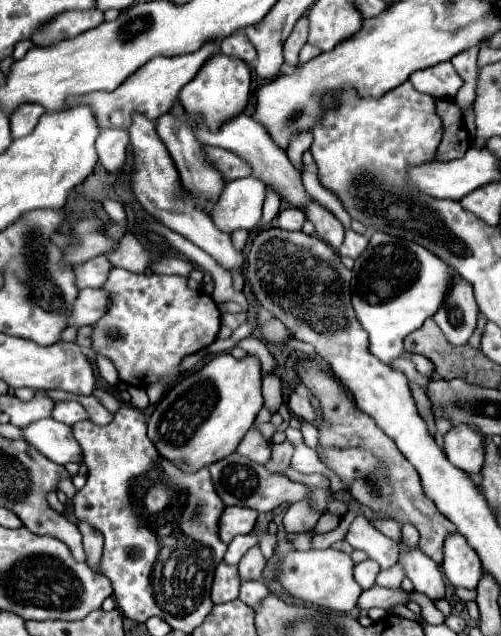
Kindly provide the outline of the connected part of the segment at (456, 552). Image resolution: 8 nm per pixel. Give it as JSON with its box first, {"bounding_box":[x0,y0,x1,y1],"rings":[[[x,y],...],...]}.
{"bounding_box":[442,534,482,590],"rings":[[[452,534],[446,538],[442,570],[452,586],[476,590],[482,578],[482,564],[462,534]]]}

